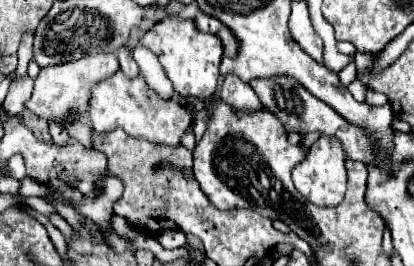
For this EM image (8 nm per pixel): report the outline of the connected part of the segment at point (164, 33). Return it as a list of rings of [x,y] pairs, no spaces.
[[[168,16],[152,30],[148,30],[140,42],[158,56],[168,80],[182,98],[210,98],[214,94],[220,74],[218,66],[222,58],[222,42],[216,36],[198,32],[192,20],[178,22],[176,18]]]

